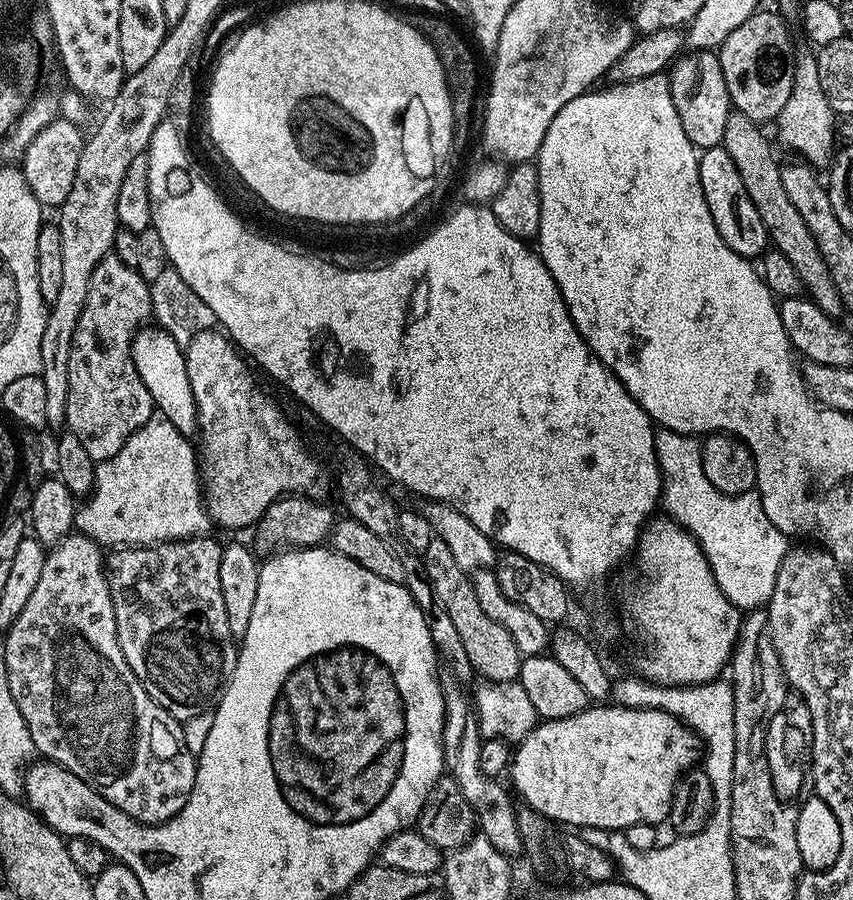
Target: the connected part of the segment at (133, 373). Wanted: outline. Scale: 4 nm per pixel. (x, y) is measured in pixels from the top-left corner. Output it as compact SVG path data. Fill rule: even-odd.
M106 255L90 278L90 294L70 346L70 394L66 428L82 442L93 462L109 460L126 446L130 434L153 419L150 390L142 382L132 357L132 340L153 315L149 281L126 266L122 258Z

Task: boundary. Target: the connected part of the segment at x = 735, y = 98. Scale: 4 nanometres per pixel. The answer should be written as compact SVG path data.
M758 10L746 18L718 49L722 78L726 78L733 109L759 126L766 125L767 120L768 123L775 121L782 106L789 101L790 92L794 90L794 66L798 55L798 48L792 45L789 21L775 11L764 11Z

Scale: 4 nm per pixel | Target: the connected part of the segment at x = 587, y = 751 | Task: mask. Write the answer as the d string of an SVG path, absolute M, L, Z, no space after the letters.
M589 706L584 712L574 714L570 718L558 718L557 720L546 720L537 723L536 727L527 733L528 736L520 745L515 745L514 759L510 764L512 772L512 784L515 795L523 801L527 807L544 815L548 821L555 822L557 825L569 824L569 829L583 830L585 828L601 828L609 834L619 833L630 826L639 824L661 825L668 816L668 811L672 808L674 790L681 776L693 767L692 764L701 759L702 741L692 729L687 728L678 718L666 714L662 710L650 710L649 708L629 708L627 706L615 706L616 708L604 708L608 706Z

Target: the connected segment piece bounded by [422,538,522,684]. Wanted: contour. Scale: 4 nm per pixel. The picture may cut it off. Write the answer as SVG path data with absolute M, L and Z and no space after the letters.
M433 538L430 546L426 546L422 559L430 586L433 587L435 603L450 614L450 619L454 622L459 637L462 638L463 649L470 658L470 665L475 675L490 684L513 683L520 675L522 659L520 651L518 646L514 646L514 638L510 638L507 630L503 626L498 626L498 622L494 622L494 618L490 618L482 610L482 605L478 602L478 594L474 594L472 576L458 566L453 552L437 538Z

